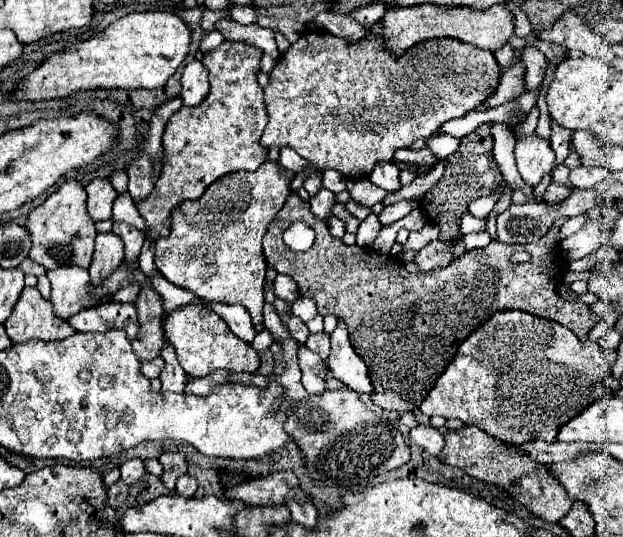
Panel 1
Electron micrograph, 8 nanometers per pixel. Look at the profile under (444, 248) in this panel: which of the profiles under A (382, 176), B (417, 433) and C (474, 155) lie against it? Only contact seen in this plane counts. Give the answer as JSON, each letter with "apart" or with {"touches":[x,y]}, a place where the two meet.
{"A":"apart","B":"apart","C":{"touches":[449,237]}}

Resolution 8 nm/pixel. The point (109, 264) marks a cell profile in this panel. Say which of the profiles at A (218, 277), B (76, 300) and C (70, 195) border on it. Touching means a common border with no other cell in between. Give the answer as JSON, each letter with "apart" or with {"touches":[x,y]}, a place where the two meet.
{"A":"apart","B":{"touches":[89,278]},"C":{"touches":[92,252]}}

